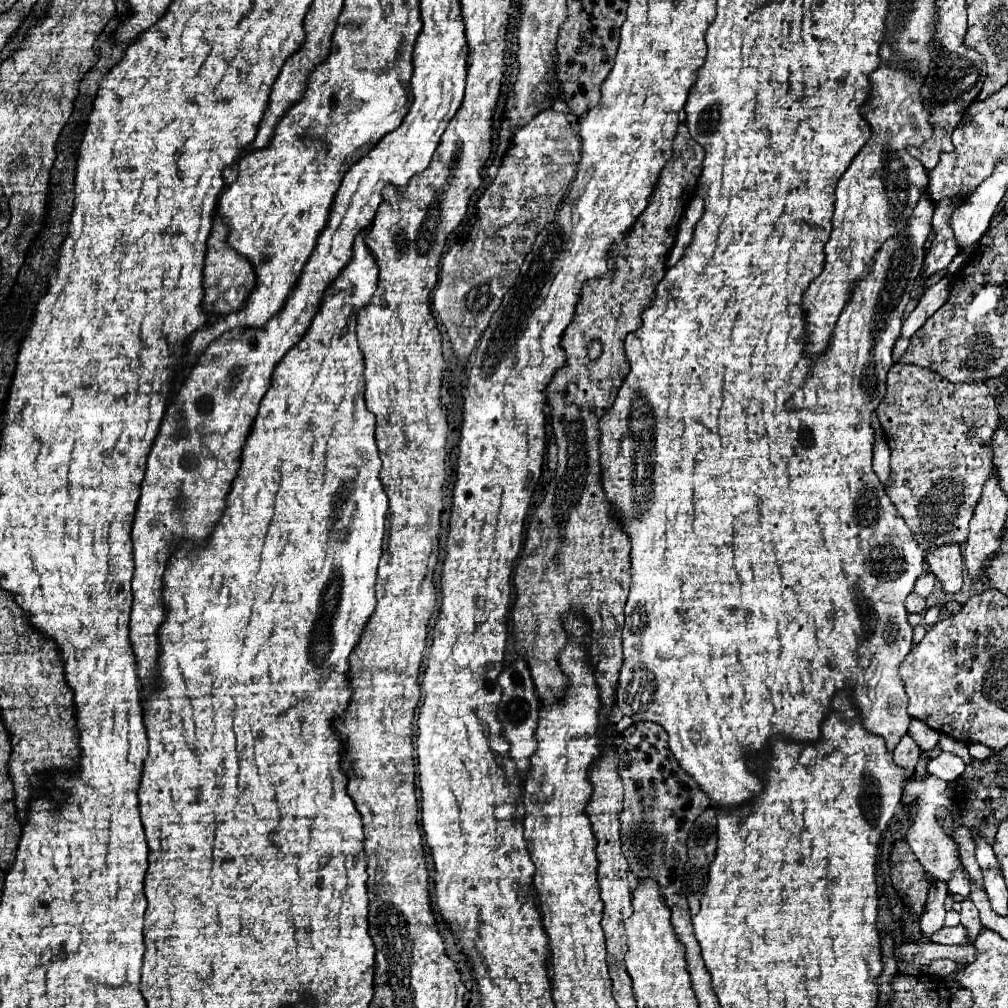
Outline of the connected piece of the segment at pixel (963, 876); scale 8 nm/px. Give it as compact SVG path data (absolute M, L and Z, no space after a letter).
M960 862L958 870L952 874L952 878L948 882L950 882L948 890L952 894L960 894L960 896L968 896L970 894L970 876L968 876L968 872L966 872L962 862Z

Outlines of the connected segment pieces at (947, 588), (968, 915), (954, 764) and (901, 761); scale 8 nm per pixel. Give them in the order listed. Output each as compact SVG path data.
M956 544L934 548L926 554L928 566L934 572L934 576L942 582L942 588L946 594L956 594L962 588L962 554Z
M962 904L962 910L960 910L960 922L968 928L970 938L978 936L978 928L982 928L982 924L980 924L978 910L976 910L974 904Z
M940 752L936 758L930 758L926 772L940 780L954 780L964 770L964 760L950 752Z
M902 736L902 740L898 742L898 746L894 748L894 760L898 766L902 768L910 768L914 770L914 766L918 764L918 758L920 758L920 748L914 740L910 740L910 736Z

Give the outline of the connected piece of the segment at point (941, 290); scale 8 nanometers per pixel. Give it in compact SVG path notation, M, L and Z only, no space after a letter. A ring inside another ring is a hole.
M942 278L940 282L936 282L934 286L930 286L922 294L922 298L920 298L918 306L912 310L912 314L904 320L900 336L902 338L910 338L946 302L948 292L950 292L950 278Z

